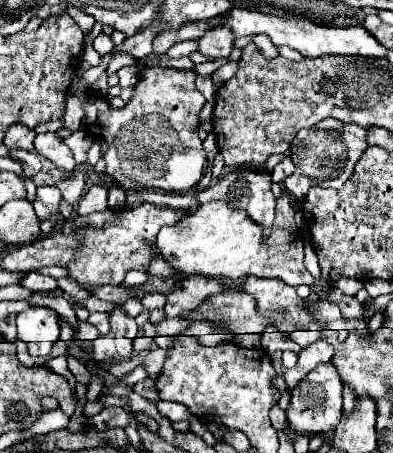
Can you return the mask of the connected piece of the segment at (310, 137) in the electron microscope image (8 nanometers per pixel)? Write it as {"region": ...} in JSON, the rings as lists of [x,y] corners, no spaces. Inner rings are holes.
{"region":[[[325,118],[319,124],[301,130],[291,146],[291,160],[295,164],[295,172],[285,178],[285,190],[301,200],[311,186],[321,188],[341,188],[347,178],[353,174],[355,164],[367,150],[367,130],[355,124],[343,124],[333,118]]]}

